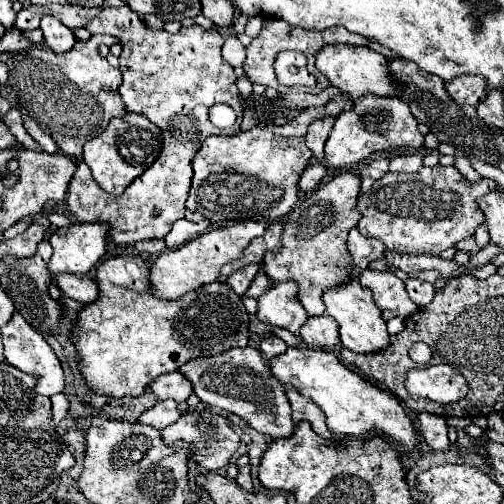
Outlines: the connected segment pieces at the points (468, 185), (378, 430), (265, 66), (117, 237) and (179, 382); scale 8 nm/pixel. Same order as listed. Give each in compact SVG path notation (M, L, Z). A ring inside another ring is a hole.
M433 166L421 168L415 174L385 174L377 180L369 192L359 196L357 210L361 212L361 220L357 228L361 234L369 238L381 240L389 250L405 252L405 254L439 254L447 248L453 248L459 240L475 234L477 226L483 224L483 214L477 206L477 200L489 192L501 192L501 186L491 178L481 178L477 182L467 182L465 176L455 166Z
M287 348L285 354L277 356L273 362L269 362L273 376L281 382L281 384L291 384L293 388L297 388L301 394L305 394L307 398L313 398L313 402L325 412L327 416L327 426L329 430L333 430L339 436L369 436L369 434L383 434L389 436L393 442L397 442L401 446L403 452L413 452L419 444L419 434L407 414L407 410L401 406L399 398L395 398L395 394L387 392L387 390L379 390L375 384L367 382L365 378L361 378L359 374L347 370L339 358L333 352L325 352L325 350L313 350L313 348Z
M267 20L265 24L263 24L263 30L259 32L259 36L255 38L255 40L251 40L251 44L247 46L247 58L245 58L245 62L243 62L243 70L245 70L245 74L249 76L249 80L253 82L253 84L263 84L263 86L267 86L267 88L275 88L278 93L286 94L287 92L294 91L304 91L311 94L319 94L319 92L323 92L327 86L329 86L329 80L325 78L325 76L321 76L321 72L317 70L317 66L315 66L315 56L317 56L317 52L325 46L325 44L353 44L353 46L367 46L369 44L369 40L367 38L363 38L363 36L357 36L357 34L351 34L351 32L347 32L347 30L341 30L341 28L327 28L327 30L305 30L305 28L297 28L297 26L291 26L291 24L287 24L285 20ZM281 50L299 50L299 52L303 52L305 56L307 56L307 62L309 62L309 70L317 70L317 80L319 80L319 84L315 86L315 88L288 88L283 87L277 81L273 64L275 58L277 57L277 52L281 52Z
M127 4L119 8L103 8L101 14L89 20L87 30L91 34L103 32L121 38L123 54L119 56L123 84L119 94L133 114L147 116L163 132L163 150L159 158L133 180L129 190L121 196L107 194L91 176L91 170L81 162L71 180L67 194L67 208L79 222L111 222L109 238L115 244L135 244L139 240L165 238L173 222L181 220L185 214L185 200L191 188L191 160L199 152L203 140L211 134L237 134L243 102L235 86L235 72L223 60L221 46L223 36L217 28L203 30L193 24L191 28L181 28L177 34L165 30L147 28L137 12ZM217 102L229 104L237 112L237 122L229 130L221 130L209 122L209 108Z
M175 370L175 372L169 372L161 378L157 378L157 382L153 382L151 390L159 396L159 400L171 398L175 402L183 402L193 392L193 386L181 372Z

